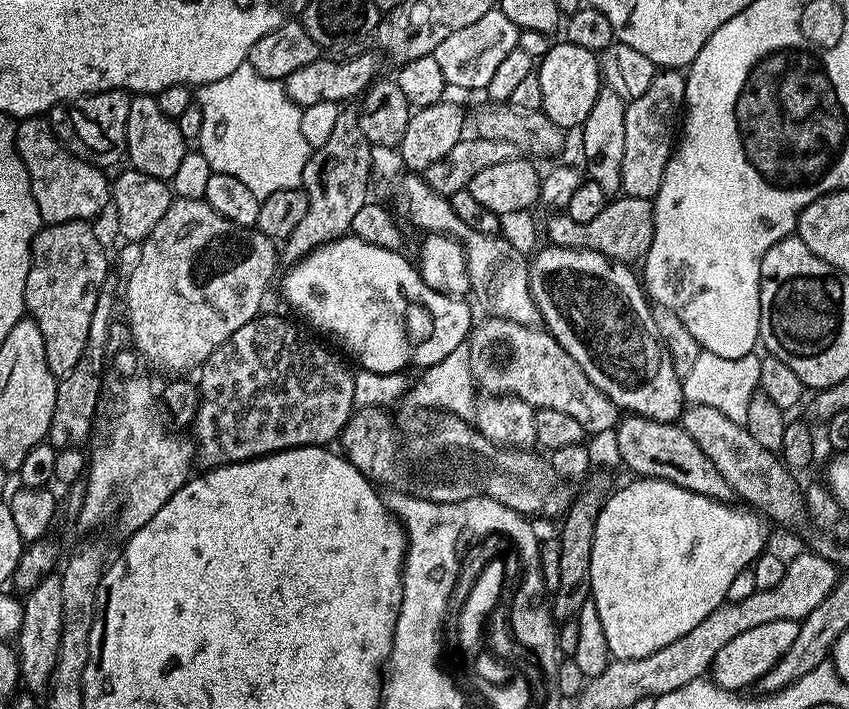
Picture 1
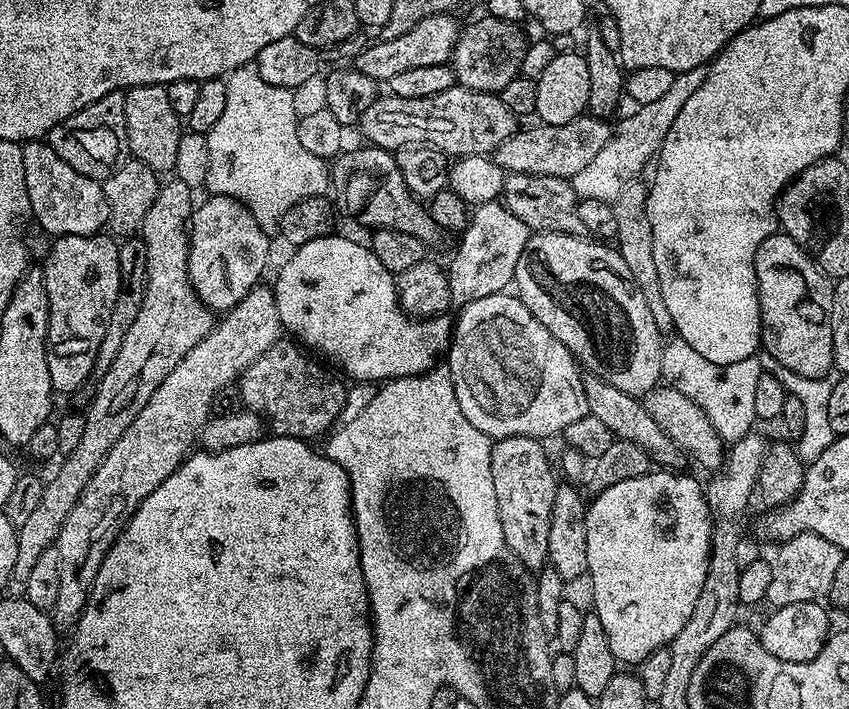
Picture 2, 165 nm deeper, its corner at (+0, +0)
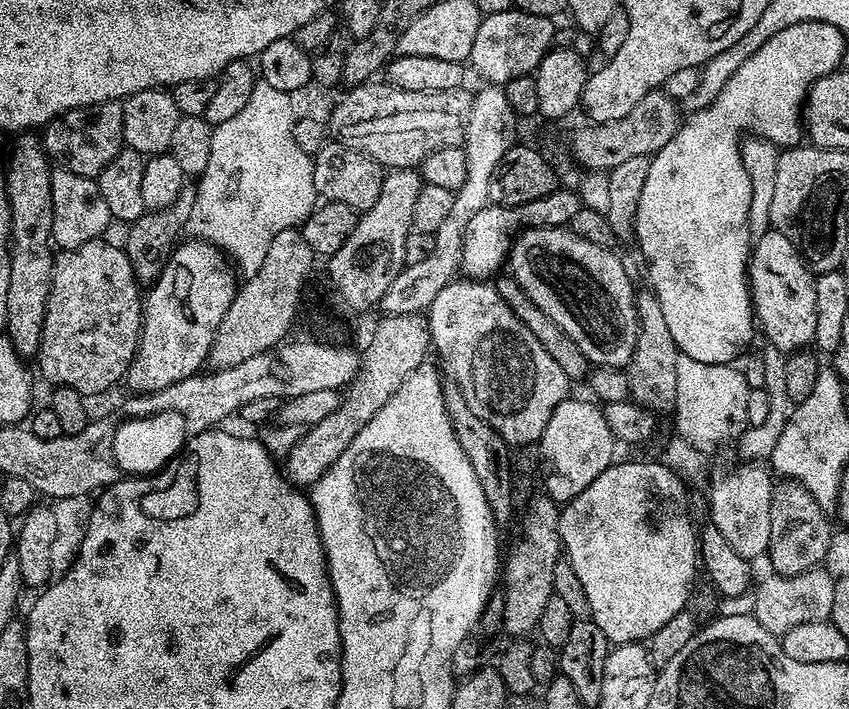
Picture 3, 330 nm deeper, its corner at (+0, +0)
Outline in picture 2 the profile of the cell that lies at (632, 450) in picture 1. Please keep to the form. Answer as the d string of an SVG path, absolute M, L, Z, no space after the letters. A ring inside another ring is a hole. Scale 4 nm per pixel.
M591 374L584 376L582 390L586 390L588 415L603 422L606 430L610 430L615 439L629 440L642 446L642 450L646 450L646 454L652 459L653 465L659 466L661 469L683 469L684 460L686 461L685 453L681 452L680 447L664 433L662 426L658 426L658 422L654 422L654 418L650 418L650 414L646 414L643 403L637 397L626 394L622 390L618 390L618 386L610 386L610 382L600 380Z

